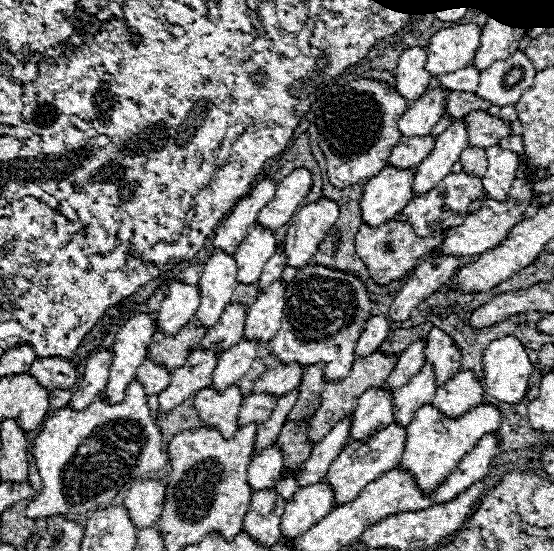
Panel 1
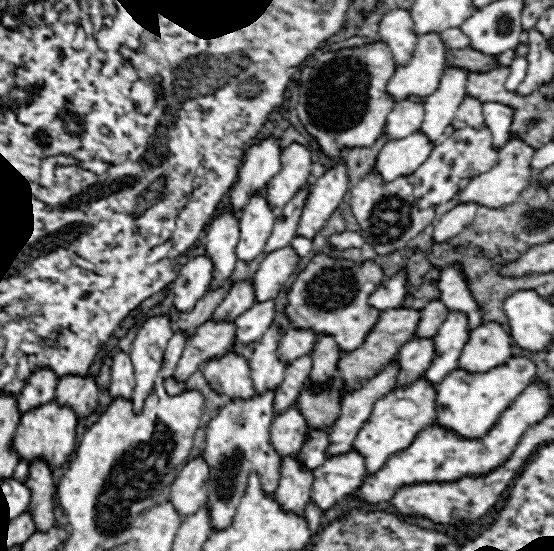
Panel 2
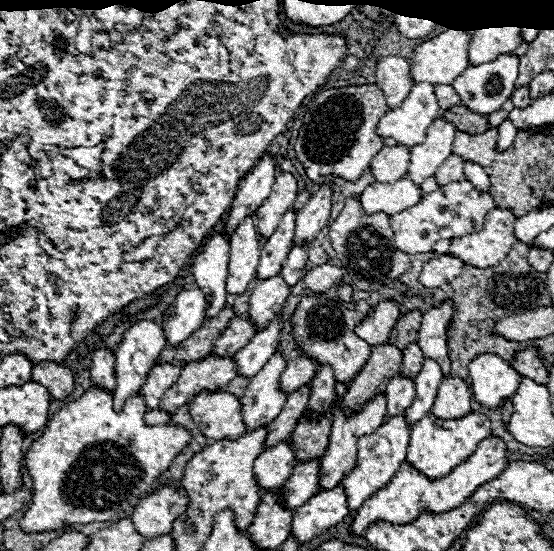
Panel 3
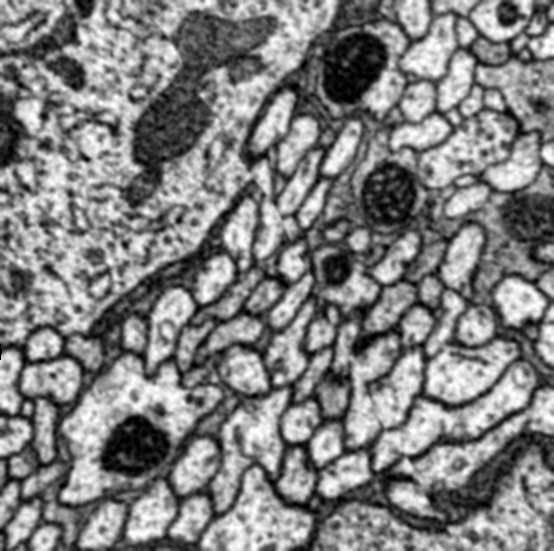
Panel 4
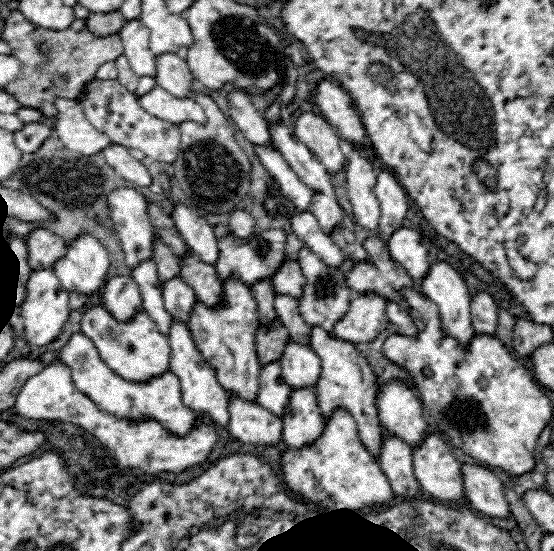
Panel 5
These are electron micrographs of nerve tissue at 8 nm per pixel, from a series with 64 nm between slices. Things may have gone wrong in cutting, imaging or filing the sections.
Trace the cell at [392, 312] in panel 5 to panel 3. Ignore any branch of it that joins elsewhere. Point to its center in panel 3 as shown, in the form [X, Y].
[158, 417]

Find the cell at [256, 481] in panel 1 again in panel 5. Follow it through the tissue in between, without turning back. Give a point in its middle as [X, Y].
[301, 369]

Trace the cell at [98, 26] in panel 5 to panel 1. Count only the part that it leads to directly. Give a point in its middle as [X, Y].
[459, 104]

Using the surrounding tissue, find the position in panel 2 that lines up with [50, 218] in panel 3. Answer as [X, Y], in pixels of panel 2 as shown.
[79, 231]

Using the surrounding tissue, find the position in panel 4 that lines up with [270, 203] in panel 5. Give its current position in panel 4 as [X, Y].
[336, 220]

